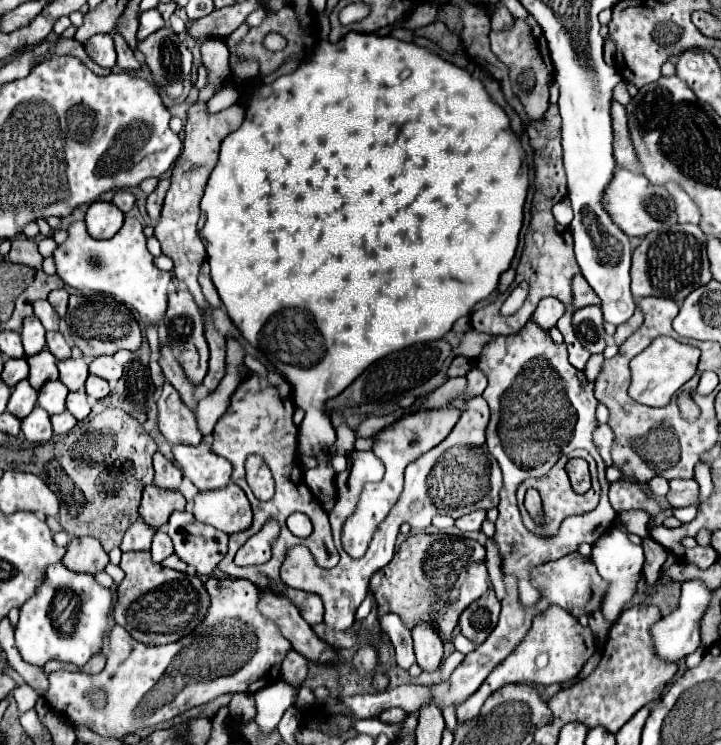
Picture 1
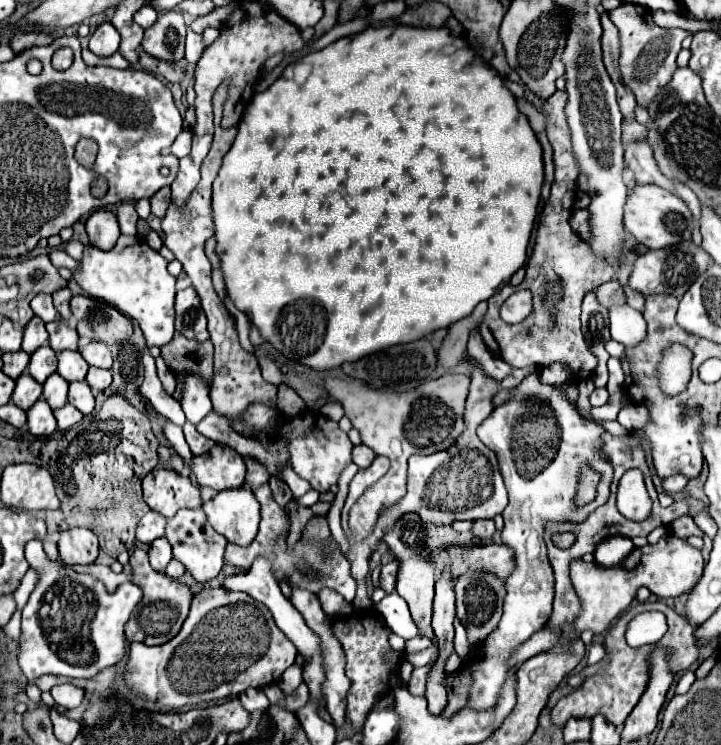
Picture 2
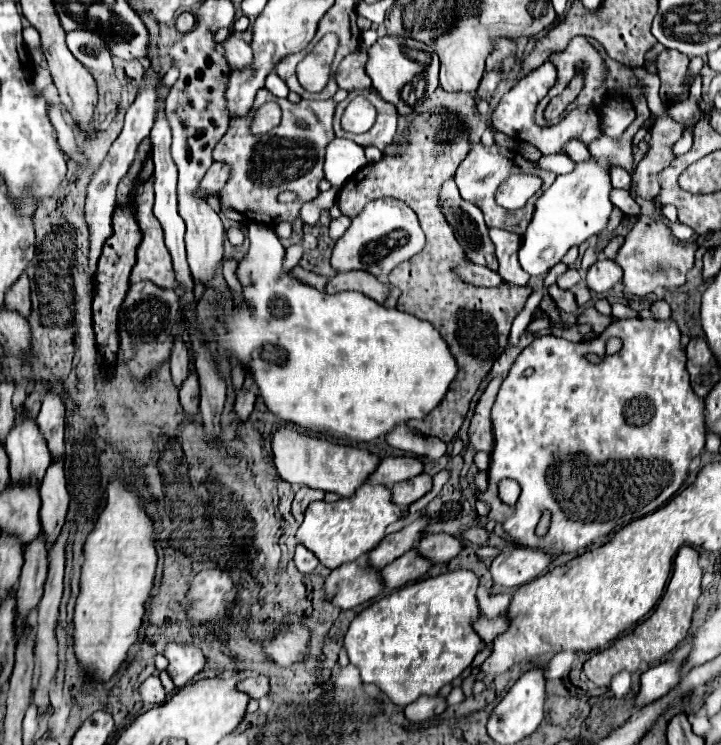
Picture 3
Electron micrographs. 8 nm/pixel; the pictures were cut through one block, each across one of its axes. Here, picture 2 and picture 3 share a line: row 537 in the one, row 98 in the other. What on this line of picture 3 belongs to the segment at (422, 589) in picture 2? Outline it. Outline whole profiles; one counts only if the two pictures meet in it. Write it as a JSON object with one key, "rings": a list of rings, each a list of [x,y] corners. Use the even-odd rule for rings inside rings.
{"rings":[[[384,36],[368,50],[366,74],[372,80],[372,88],[380,92],[386,102],[392,102],[402,116],[412,116],[414,110],[440,86],[438,84],[438,56],[434,48],[404,36]]]}

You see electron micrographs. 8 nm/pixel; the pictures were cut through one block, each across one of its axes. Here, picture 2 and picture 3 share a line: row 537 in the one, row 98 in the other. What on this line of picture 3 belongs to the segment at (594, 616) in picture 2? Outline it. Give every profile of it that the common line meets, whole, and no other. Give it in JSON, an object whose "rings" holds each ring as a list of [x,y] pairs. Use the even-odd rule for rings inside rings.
{"rings":[[[664,50],[658,56],[658,74],[662,80],[660,94],[666,98],[666,104],[674,104],[678,94],[684,92],[684,76],[688,70],[690,58],[684,54],[678,54],[676,50]]]}

